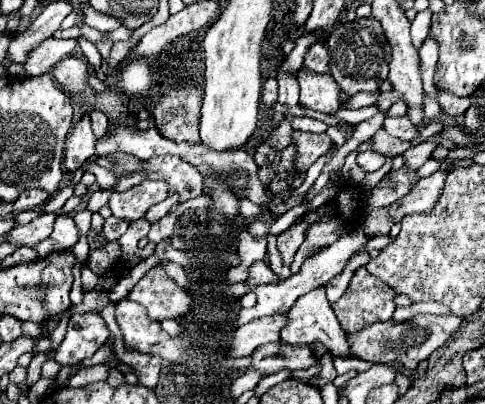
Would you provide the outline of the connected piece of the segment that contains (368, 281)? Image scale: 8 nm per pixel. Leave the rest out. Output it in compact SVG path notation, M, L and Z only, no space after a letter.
M360 268L332 308L342 330L362 330L366 324L392 318L394 296L392 288L376 280L366 268Z

